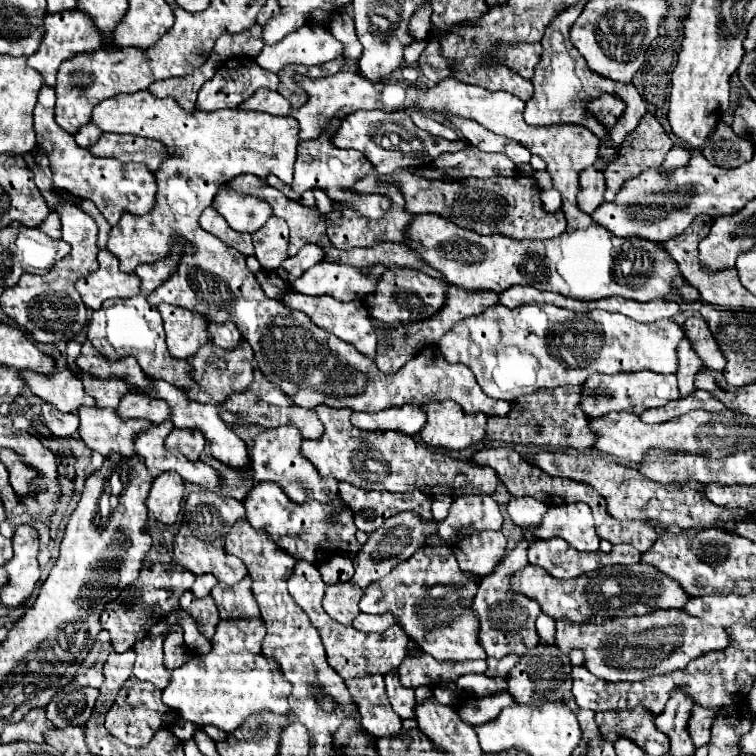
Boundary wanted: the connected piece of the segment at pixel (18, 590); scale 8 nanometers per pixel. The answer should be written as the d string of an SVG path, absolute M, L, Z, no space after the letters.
M29 524L15 528L13 558L5 564L9 572L9 584L3 590L1 604L19 606L33 594L33 588L41 576L37 554L39 554L39 534L35 532L35 528Z

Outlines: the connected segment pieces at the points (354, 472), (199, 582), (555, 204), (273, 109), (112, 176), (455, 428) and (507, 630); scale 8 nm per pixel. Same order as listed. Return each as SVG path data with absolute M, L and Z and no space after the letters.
M319 404L315 408L325 432L319 440L303 440L301 452L317 466L321 476L335 476L359 488L383 490L383 492L411 492L421 490L433 494L487 494L491 496L497 488L497 476L493 468L479 468L469 462L449 458L439 450L431 450L425 444L415 442L411 436L399 436L399 432L369 432L355 428L349 422L353 410L329 408Z
M211 574L197 576L195 584L191 586L191 592L193 592L195 596L203 598L203 596L209 596L209 592L211 592L211 588L213 588L215 584L217 584L217 580L215 580L215 576L211 576Z
M551 188L551 190L543 190L543 192L539 194L539 198L541 198L541 204L543 204L545 212L555 214L555 212L561 210L561 194L559 194L555 188Z
M261 88L259 92L255 92L255 96L251 96L251 100L247 100L247 104L243 104L243 110L267 112L273 116L289 116L291 106L279 92L271 92L271 90Z
M43 86L35 106L35 132L37 132L37 144L49 156L55 186L81 200L91 200L111 226L115 226L121 214L125 212L137 216L149 214L151 208L155 206L155 194L157 194L153 172L145 164L119 162L115 158L97 158L93 154L81 152L75 140L71 140L71 134L59 128L57 122L53 120L53 106L55 106L55 92Z
M451 400L423 404L427 424L421 428L419 438L427 446L445 450L463 450L483 440L487 416L465 414L459 404Z
M525 536L517 548L513 548L507 558L495 568L495 572L491 576L485 576L479 582L479 590L473 598L473 612L479 618L479 644L485 648L487 656L493 658L503 658L511 652L525 652L529 648L535 648L539 644L539 634L535 630L535 618L541 614L539 604L535 604L535 600L527 600L527 596L519 596L515 592L507 592L507 576L511 576L511 572L529 566L527 560L527 544L535 540L533 536Z

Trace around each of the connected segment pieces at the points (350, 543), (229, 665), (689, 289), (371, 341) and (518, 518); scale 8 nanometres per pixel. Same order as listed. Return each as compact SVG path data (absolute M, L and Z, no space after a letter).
M261 482L251 488L251 496L243 500L247 510L247 522L253 528L263 528L269 538L287 554L297 560L321 564L333 554L355 558L361 552L361 544L355 536L353 510L337 496L327 502L307 498L303 504L287 500L283 490L275 482Z
M251 618L251 620L221 620L217 624L217 630L211 638L211 652L205 656L193 656L187 664L173 670L171 684L163 692L163 702L167 708L179 710L181 718L195 722L197 726L213 724L225 732L233 732L249 714L255 714L259 710L271 710L277 714L289 712L289 694L291 694L291 682L279 672L279 666L273 660L267 660L261 654L261 642L265 636L265 624L263 620Z
M685 284L685 288L679 288L679 290L677 290L677 296L679 296L681 300L685 300L685 302L697 302L697 300L701 300L701 294L699 294L697 288L693 288L691 284Z
M289 288L283 294L283 304L289 306L291 310L305 312L319 328L335 334L343 342L349 342L359 352L363 352L367 358L375 358L375 352L377 352L377 336L375 336L375 330L373 330L373 324L371 324L371 316L369 316L369 312L367 312L367 308L365 308L365 304L361 300L339 302L339 300L335 300L331 296L303 296L303 294L295 292L293 288Z
M511 498L507 504L507 512L511 516L511 520L521 526L521 528L533 528L535 524L539 524L539 520L543 518L543 514L547 512L547 504L535 500L535 498Z

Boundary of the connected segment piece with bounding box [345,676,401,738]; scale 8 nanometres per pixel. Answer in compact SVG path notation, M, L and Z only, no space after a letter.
M365 676L345 680L359 714L361 726L375 738L393 736L401 730L401 720L391 712L387 704L387 692L383 692L383 676Z

